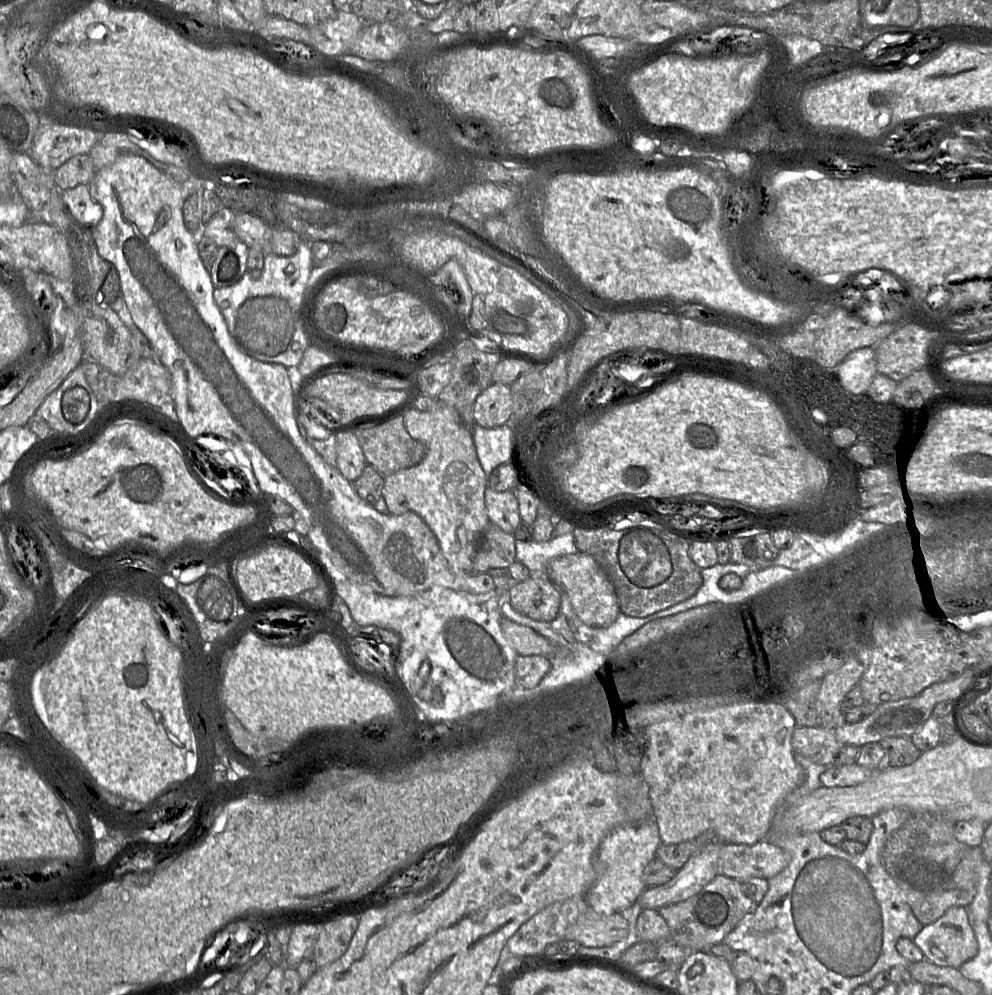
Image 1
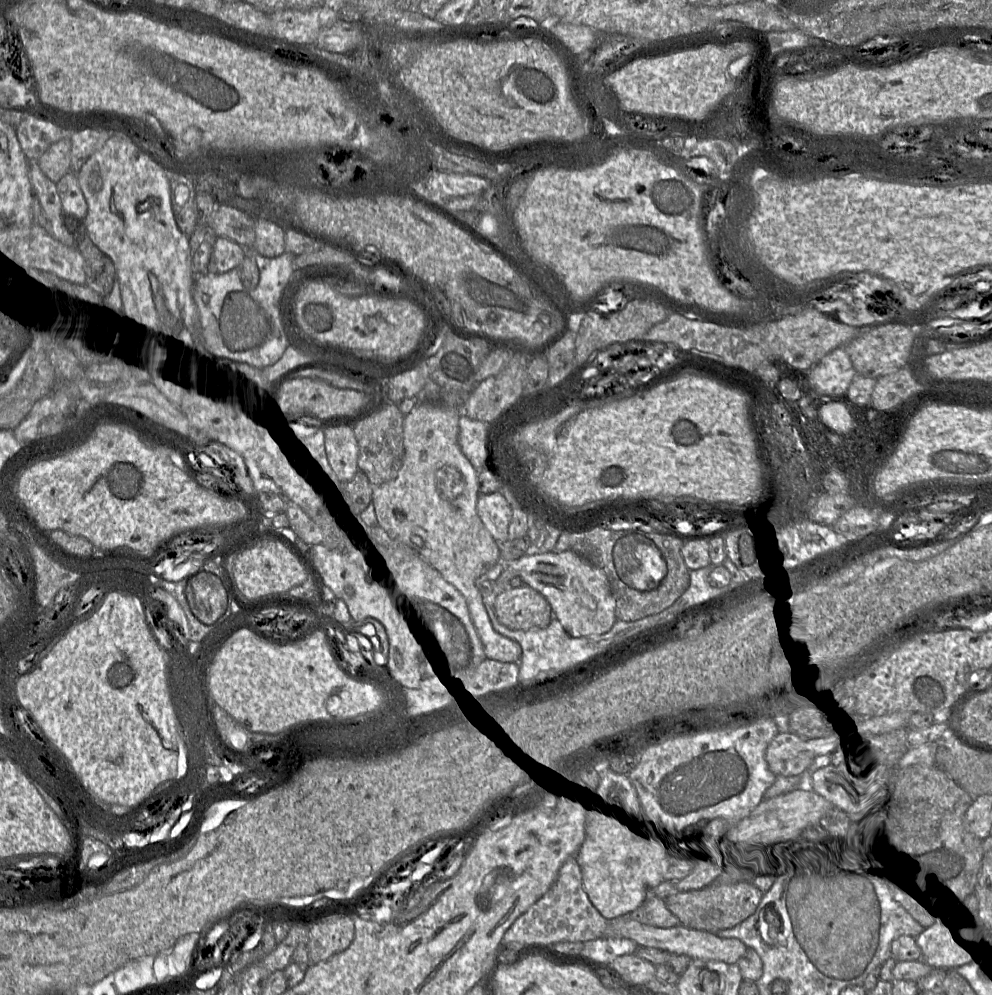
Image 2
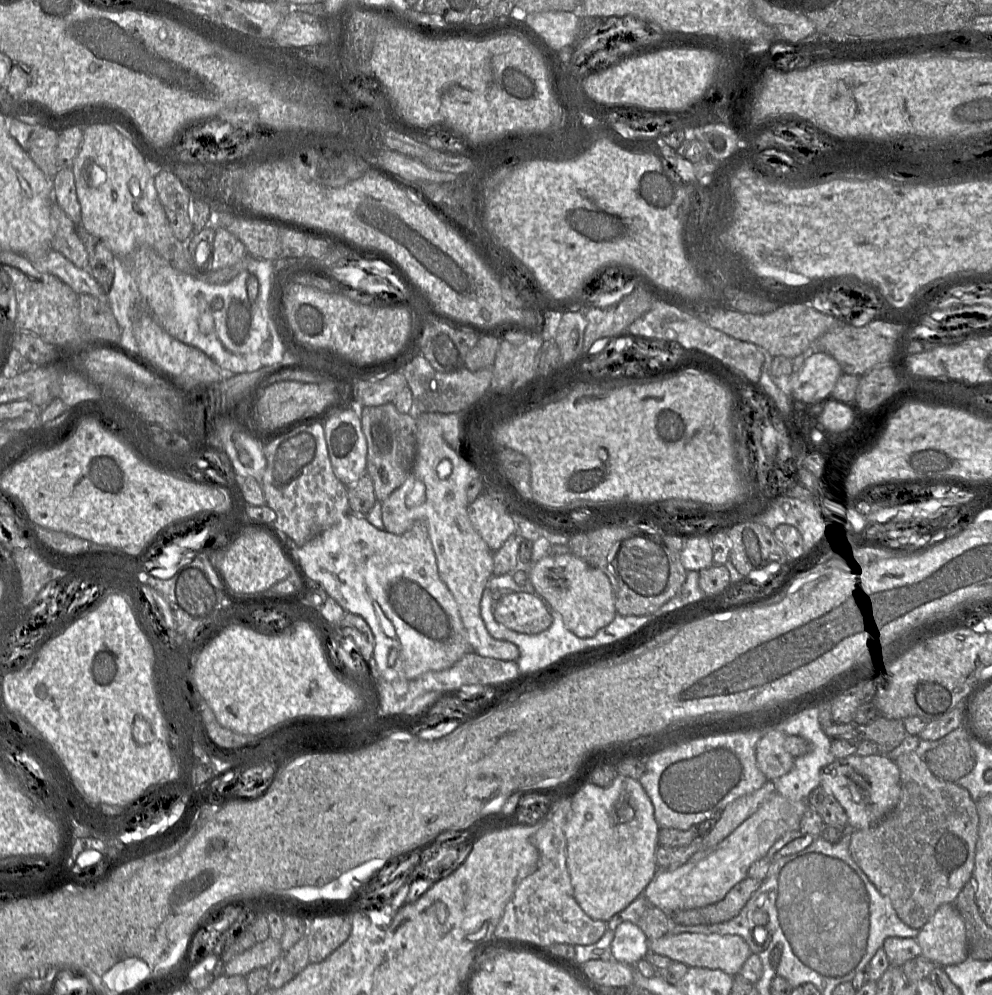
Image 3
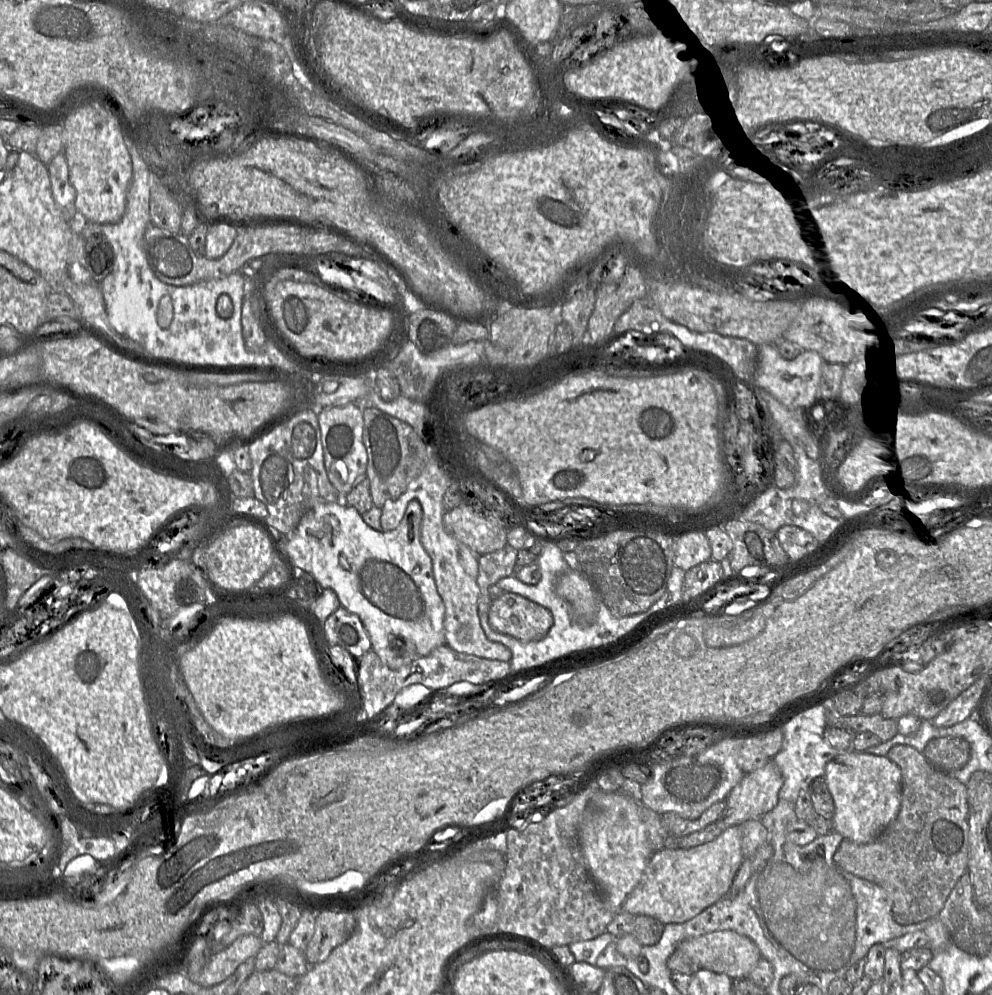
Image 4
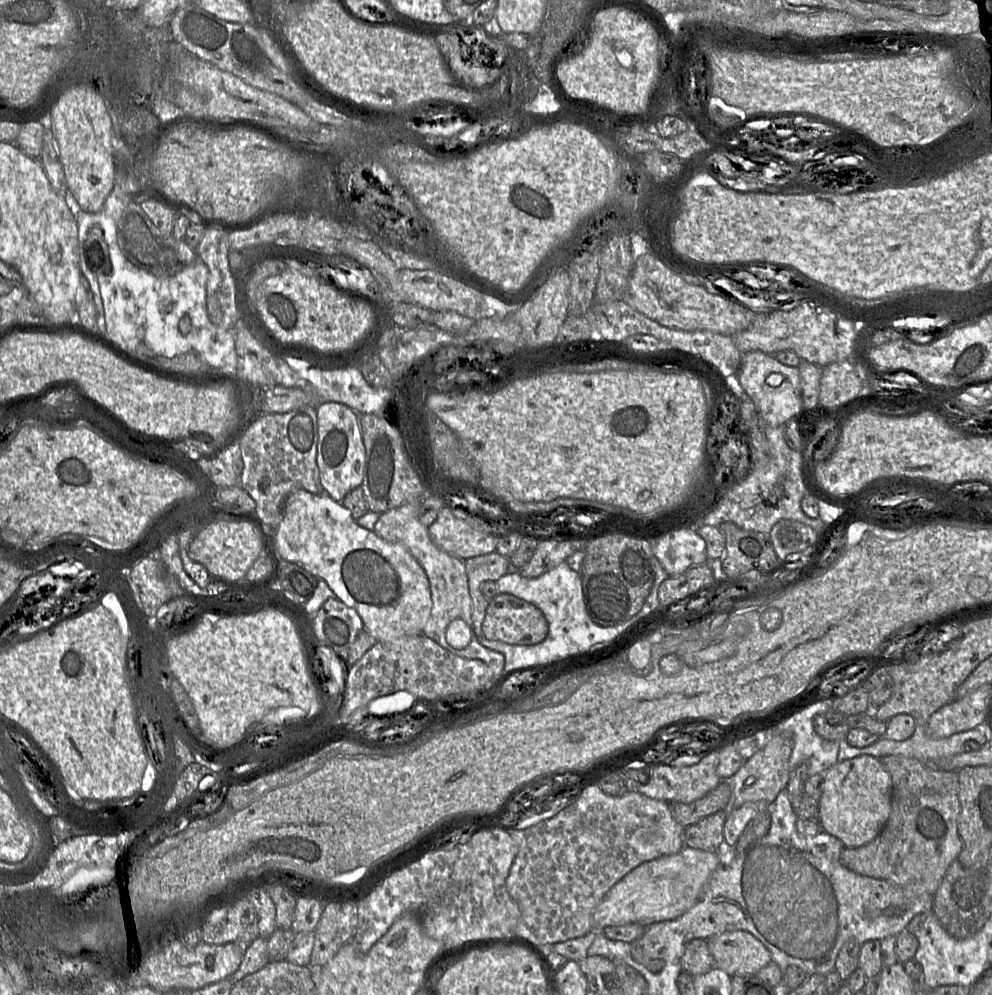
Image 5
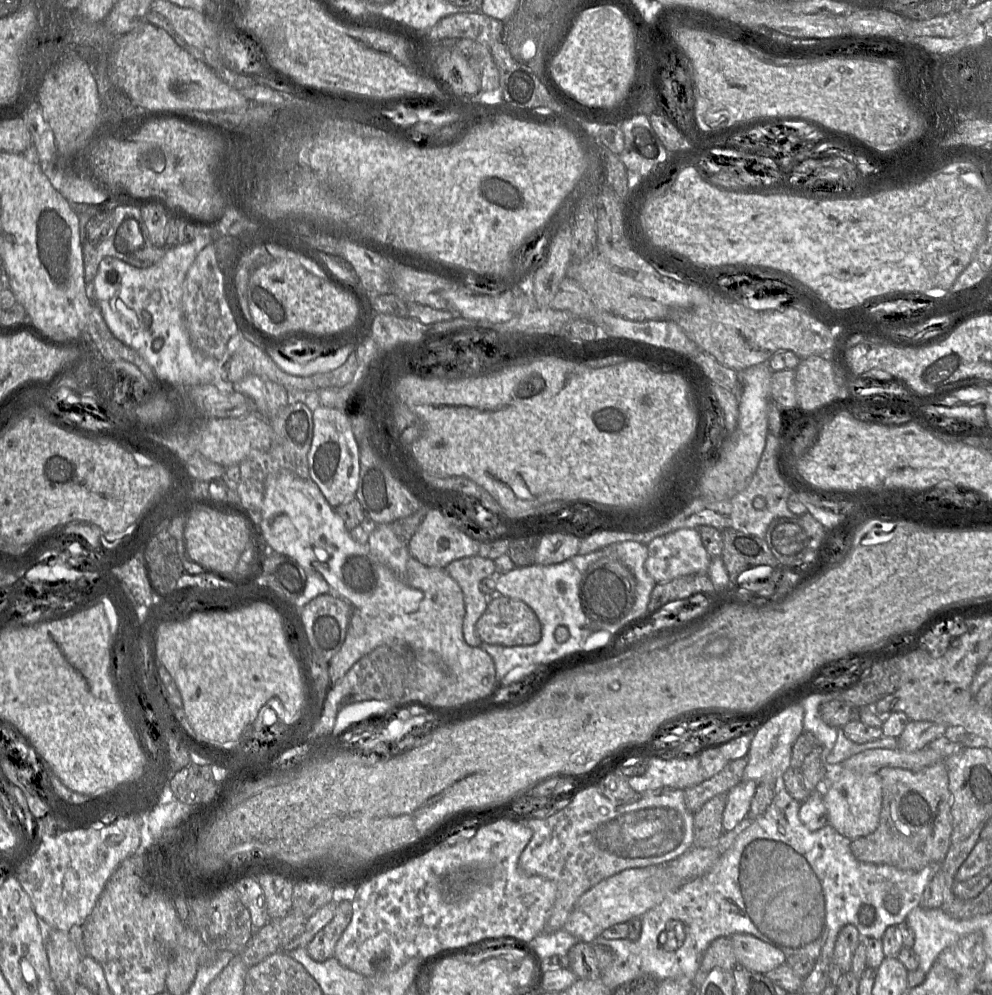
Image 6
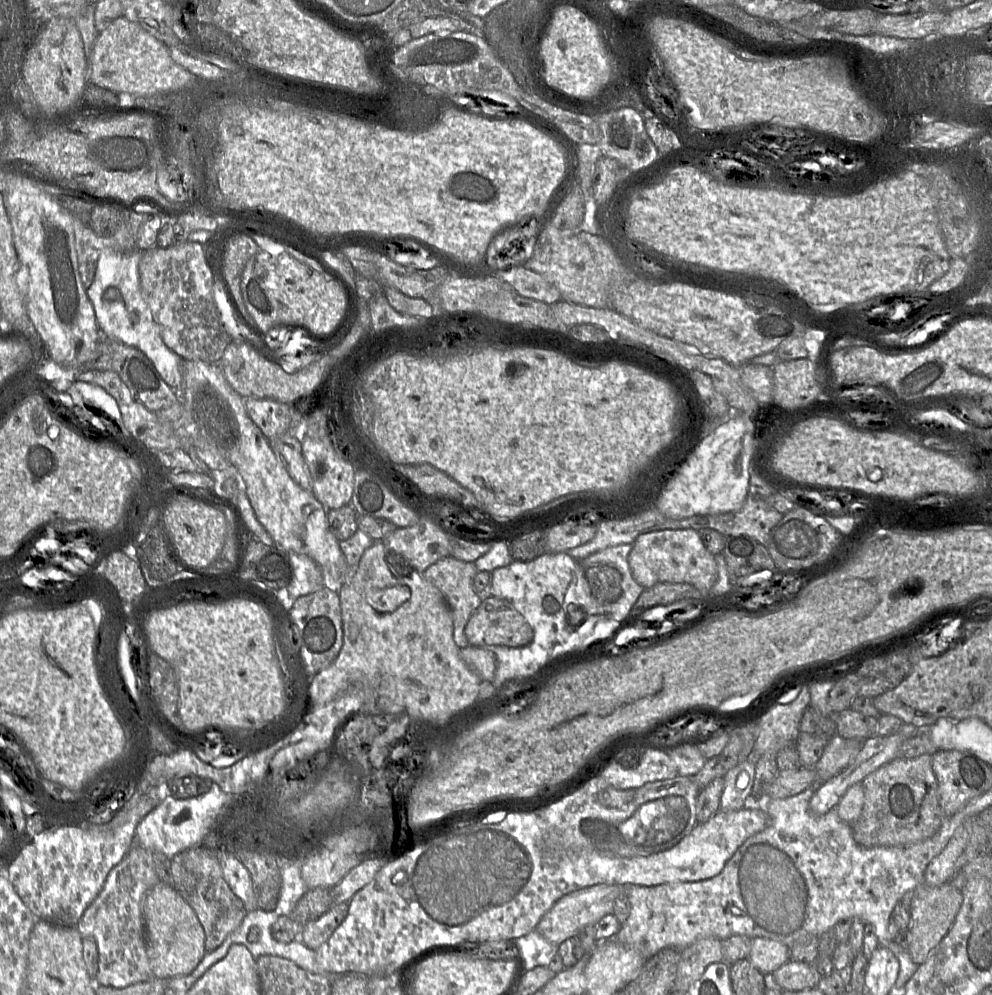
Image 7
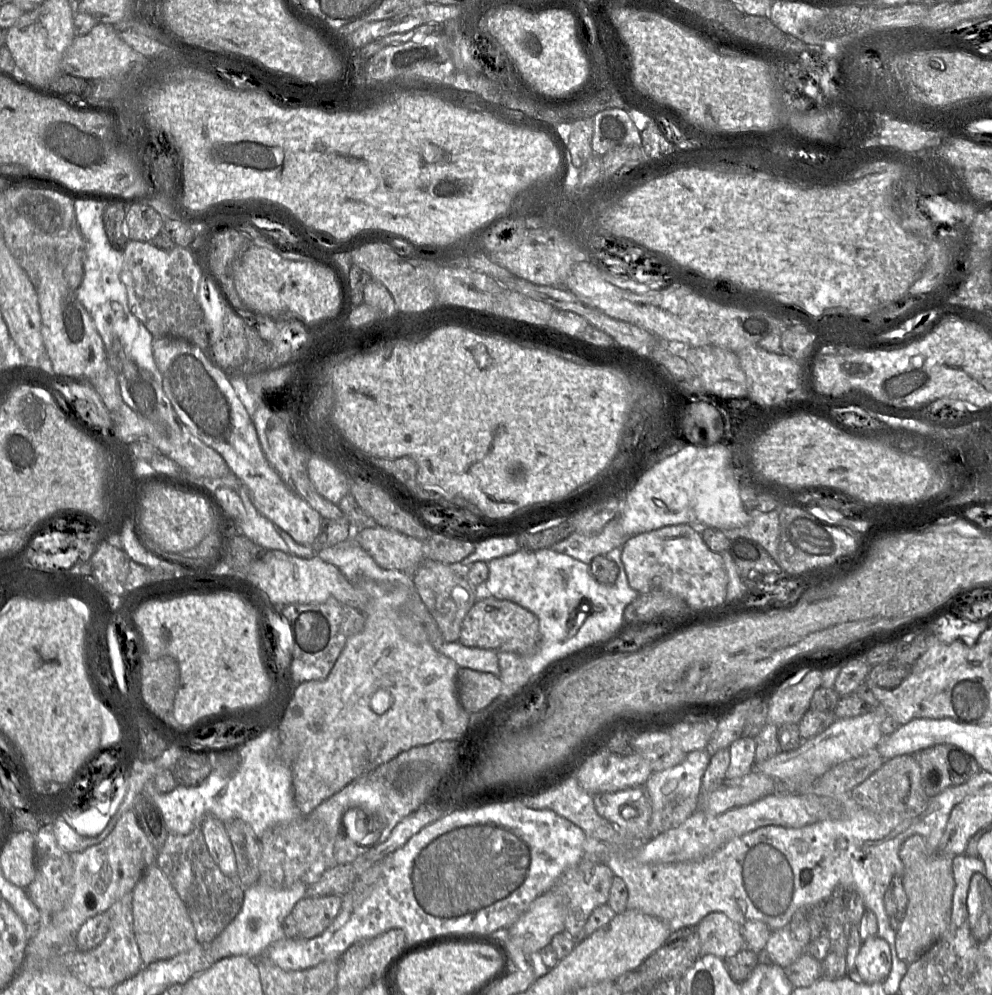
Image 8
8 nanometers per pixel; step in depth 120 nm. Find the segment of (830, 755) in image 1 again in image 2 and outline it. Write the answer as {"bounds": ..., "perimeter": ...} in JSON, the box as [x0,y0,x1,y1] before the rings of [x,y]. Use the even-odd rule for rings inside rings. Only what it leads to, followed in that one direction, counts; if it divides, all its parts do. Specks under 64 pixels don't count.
{"bounds":[766,732,815,776],"perimeter":[[[791,732],[779,733],[766,752],[768,767],[776,776],[800,776],[815,758],[814,753],[806,749],[806,741]]]}

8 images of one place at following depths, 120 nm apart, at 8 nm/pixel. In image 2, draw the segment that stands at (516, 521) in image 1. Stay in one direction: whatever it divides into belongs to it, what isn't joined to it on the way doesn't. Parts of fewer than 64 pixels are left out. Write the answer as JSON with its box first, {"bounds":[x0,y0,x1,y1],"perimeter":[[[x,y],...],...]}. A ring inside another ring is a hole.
{"bounds":[477,491,513,545],"perimeter":[[[500,491],[483,495],[477,501],[478,515],[491,536],[502,545],[508,543],[513,508]]]}

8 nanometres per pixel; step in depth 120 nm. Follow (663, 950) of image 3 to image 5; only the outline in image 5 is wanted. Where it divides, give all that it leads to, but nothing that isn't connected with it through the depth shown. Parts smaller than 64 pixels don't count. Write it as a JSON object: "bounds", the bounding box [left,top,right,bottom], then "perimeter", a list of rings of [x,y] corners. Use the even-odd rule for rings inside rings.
{"bounds":[706,931,772,977],"perimeter":[[[728,931],[706,940],[715,967],[731,977],[755,975],[772,961],[770,951],[747,931]]]}

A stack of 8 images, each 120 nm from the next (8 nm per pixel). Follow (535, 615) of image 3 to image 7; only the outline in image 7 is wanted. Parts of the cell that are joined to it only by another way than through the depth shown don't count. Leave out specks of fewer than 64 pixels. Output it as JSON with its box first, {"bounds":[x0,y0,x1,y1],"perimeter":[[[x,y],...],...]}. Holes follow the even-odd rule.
{"bounds":[464,597,534,647],"perimeter":[[[489,597],[472,613],[464,630],[470,646],[522,647],[532,642],[534,631],[510,602]]]}

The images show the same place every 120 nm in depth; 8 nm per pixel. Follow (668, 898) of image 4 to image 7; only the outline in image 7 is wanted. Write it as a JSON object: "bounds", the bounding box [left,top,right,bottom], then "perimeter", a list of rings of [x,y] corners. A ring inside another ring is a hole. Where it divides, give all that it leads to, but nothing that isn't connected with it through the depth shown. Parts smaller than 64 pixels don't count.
{"bounds":[535,884,623,945],"perimeter":[[[597,884],[570,892],[555,902],[535,930],[548,942],[559,945],[576,937],[585,927],[594,926],[605,915],[612,914],[615,899],[622,893],[623,887],[618,884]]]}

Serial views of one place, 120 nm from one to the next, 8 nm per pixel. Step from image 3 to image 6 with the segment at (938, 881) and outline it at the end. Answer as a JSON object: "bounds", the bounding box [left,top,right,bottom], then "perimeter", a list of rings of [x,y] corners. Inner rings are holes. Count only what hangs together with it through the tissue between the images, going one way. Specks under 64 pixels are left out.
{"bounds":[851,763,952,871],"perimeter":[[[937,763],[918,772],[885,766],[877,772],[877,775],[882,785],[879,824],[873,833],[851,841],[853,856],[862,863],[890,865],[908,871],[920,871],[930,865],[939,865],[950,848],[952,835],[952,796],[945,764]]]}

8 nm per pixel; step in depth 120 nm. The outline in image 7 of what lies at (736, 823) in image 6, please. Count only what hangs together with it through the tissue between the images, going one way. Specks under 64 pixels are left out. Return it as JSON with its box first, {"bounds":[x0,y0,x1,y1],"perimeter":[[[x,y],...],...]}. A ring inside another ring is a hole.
{"bounds":[720,759,755,811],"perimeter":[[[748,759],[725,774],[720,810],[736,811],[746,807],[755,780],[754,764]]]}

